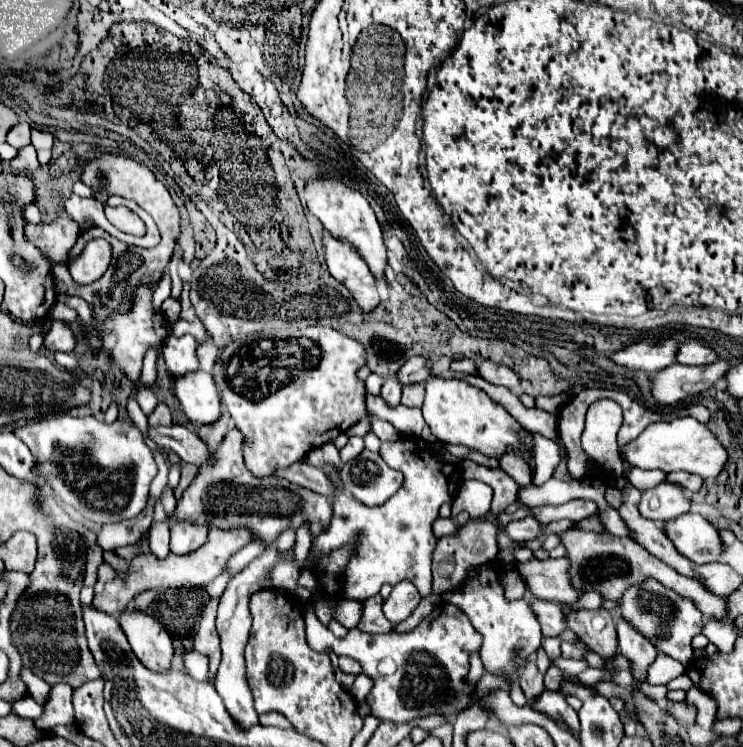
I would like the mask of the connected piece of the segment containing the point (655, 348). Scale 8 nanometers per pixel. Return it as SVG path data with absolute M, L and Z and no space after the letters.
M667 339L657 345L651 345L647 341L627 345L625 349L613 353L609 359L615 365L627 367L631 371L639 369L645 373L657 373L657 369L665 369L665 365L671 365L675 355L677 355L677 343L673 339Z

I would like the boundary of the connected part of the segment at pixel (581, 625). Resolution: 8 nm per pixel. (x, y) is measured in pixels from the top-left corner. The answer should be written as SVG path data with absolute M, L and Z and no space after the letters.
M569 611L567 625L587 643L591 651L601 655L605 661L611 661L617 655L617 631L609 611Z

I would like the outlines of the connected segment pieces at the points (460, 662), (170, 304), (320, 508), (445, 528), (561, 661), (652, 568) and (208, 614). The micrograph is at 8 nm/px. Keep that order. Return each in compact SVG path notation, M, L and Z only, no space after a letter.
M303 605L303 619L307 627L307 643L317 653L333 651L337 657L345 655L357 659L363 673L373 679L373 689L367 695L371 715L381 721L409 723L425 715L445 715L453 721L461 711L471 707L475 701L471 693L475 685L467 683L469 673L469 653L479 651L481 635L473 629L469 617L461 613L455 605L441 605L431 611L413 631L385 635L361 633L357 627L349 629L343 639L337 639L329 629L317 619L313 607Z
M165 299L165 301L163 301L161 313L163 313L163 317L165 317L169 323L177 321L179 311L181 311L181 305L179 305L179 301L177 301L177 299Z
M233 427L211 455L209 465L199 467L197 477L183 491L181 499L177 499L171 521L191 521L217 529L249 529L255 541L263 541L267 547L273 547L285 529L299 529L303 523L309 523L311 537L317 537L325 531L325 527L329 527L331 517L333 507L327 497L285 479L255 477L245 467L241 433L237 433Z
M437 519L433 523L433 531L435 531L435 537L443 537L443 535L449 535L449 533L455 533L457 531L457 525L451 521L451 519Z
M562 656L555 659L552 663L561 669L564 676L567 678L575 678L577 674L589 667L583 660L566 659Z
M579 529L563 531L559 533L559 537L561 537L561 545L567 551L571 585L573 589L581 593L595 591L605 601L619 601L621 593L625 593L629 585L641 581L641 577L657 577L657 581L661 581L665 587L681 593L683 597L693 599L705 617L715 617L715 619L725 617L725 597L705 593L705 587L701 585L701 581L681 577L673 567L649 555L647 549L643 549L629 537L615 537L611 533L589 533L589 531L579 531Z
M211 598L203 607L193 635L193 647L209 657L209 683L213 683L221 661L220 639L215 626L219 598Z

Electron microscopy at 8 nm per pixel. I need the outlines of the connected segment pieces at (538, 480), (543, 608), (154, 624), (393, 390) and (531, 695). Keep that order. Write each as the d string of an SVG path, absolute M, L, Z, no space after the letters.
M535 433L535 485L543 485L547 479L553 477L555 469L561 463L561 445L557 441L545 439L543 435Z
M533 599L533 601L531 601L531 609L533 609L533 613L537 615L537 619L539 619L539 623L541 623L543 637L557 637L557 635L561 635L561 631L567 627L557 603Z
M129 607L119 617L121 629L129 639L129 645L137 659L151 671L169 671L175 657L171 637L157 619Z
M397 377L393 379L385 379L383 387L381 387L381 397L385 399L385 403L389 407L397 407L401 401L401 385L397 385Z
M529 663L525 667L525 673L521 673L521 689L525 693L525 697L529 701L533 701L535 697L539 697L543 691L545 691L545 685L543 685L543 675L539 673L537 665L535 663Z

